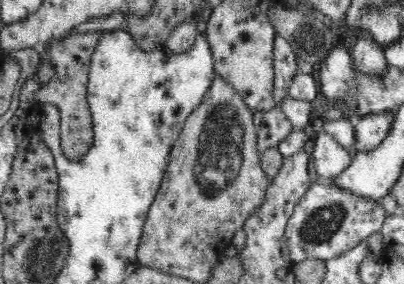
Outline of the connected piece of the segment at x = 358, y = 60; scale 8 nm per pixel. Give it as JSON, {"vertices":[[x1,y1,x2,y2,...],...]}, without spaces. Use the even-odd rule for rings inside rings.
{"vertices":[[358,33,356,45,351,51,354,65,361,69,362,73,382,74,388,67,383,47,376,43,367,33]]}

